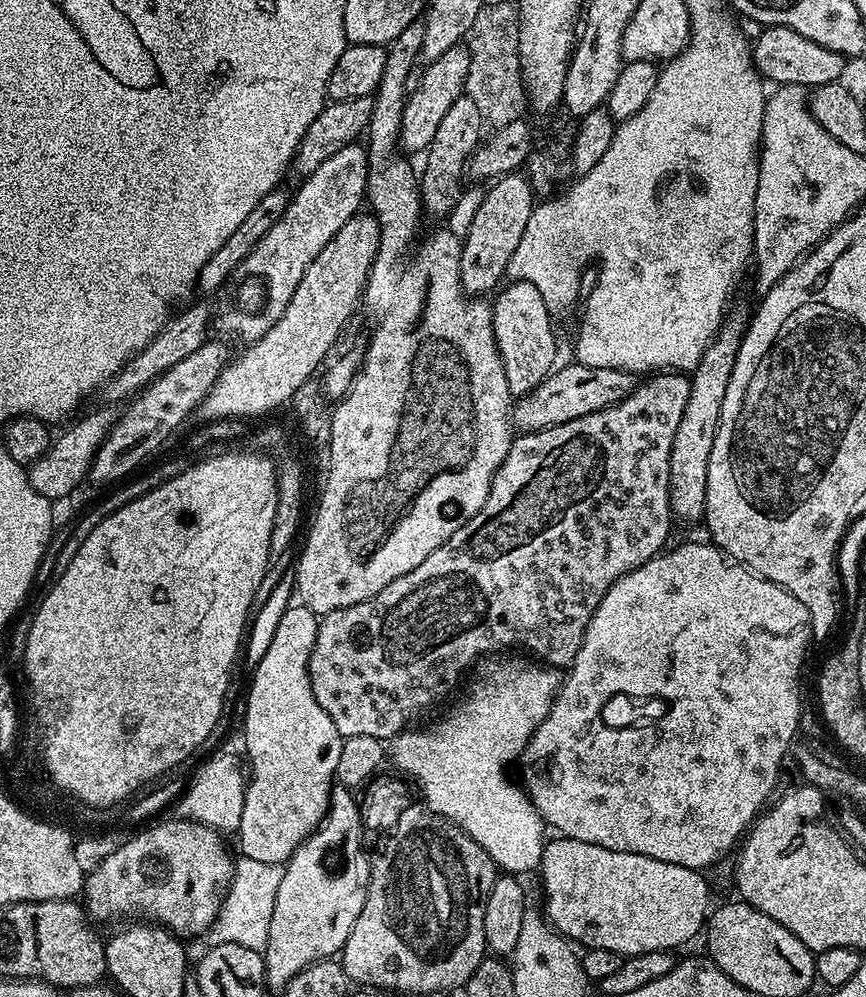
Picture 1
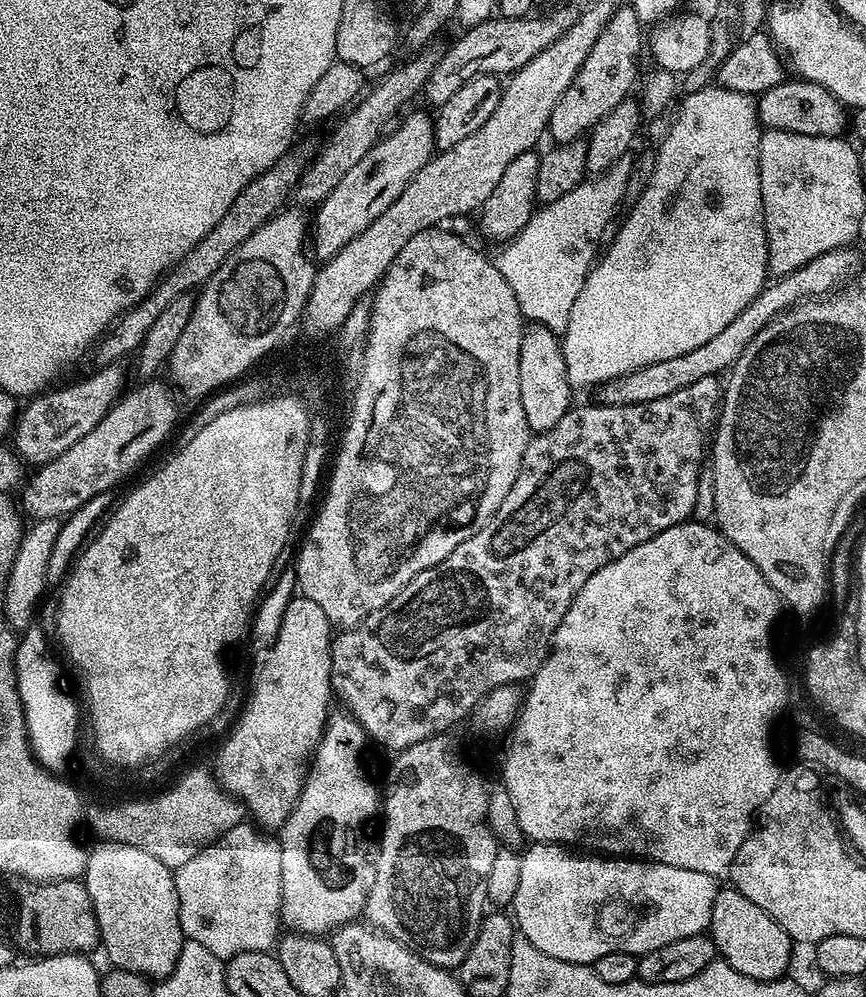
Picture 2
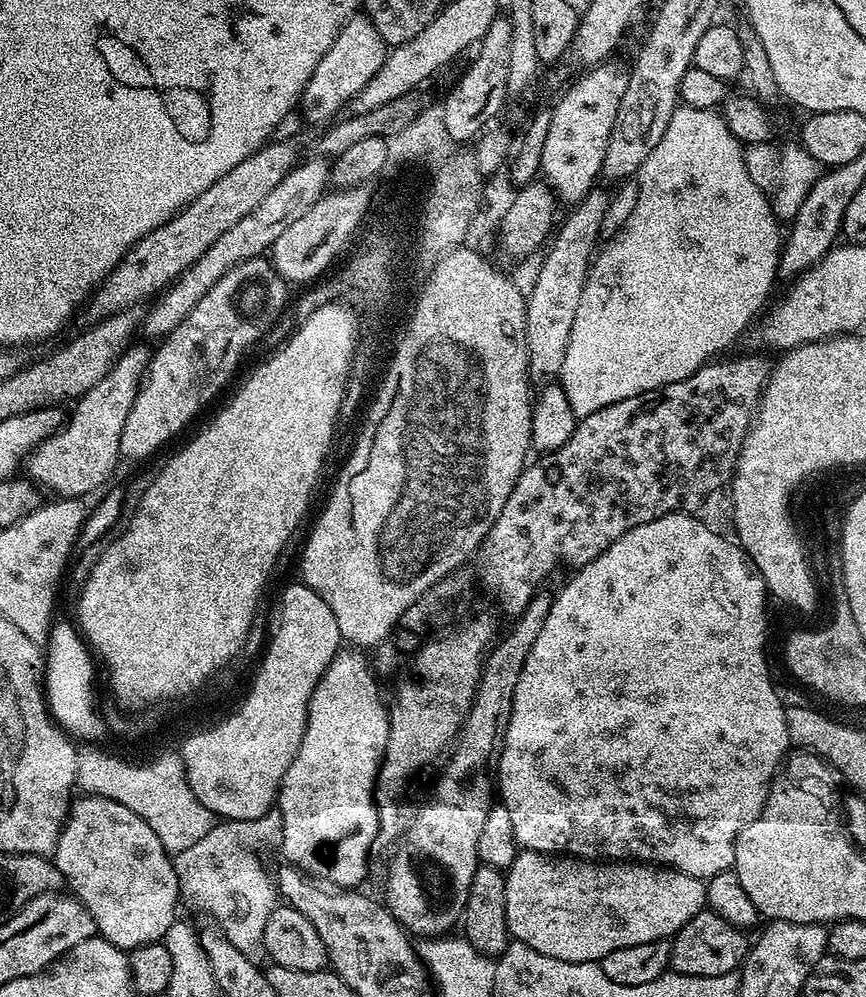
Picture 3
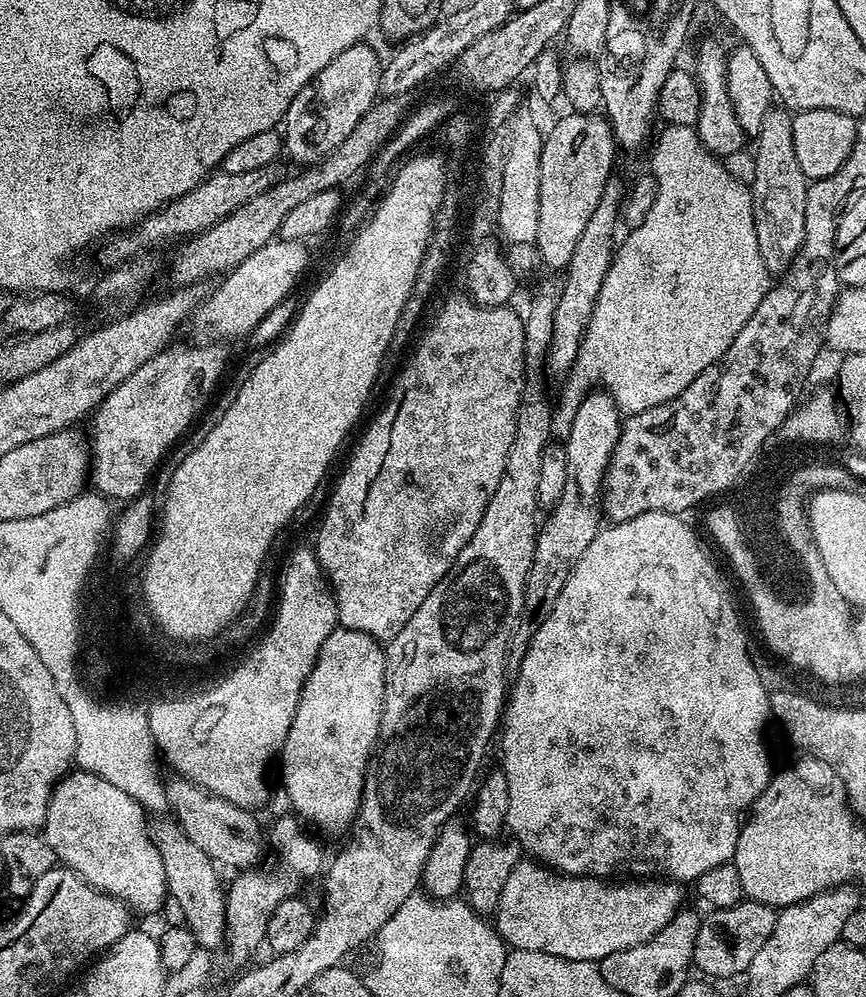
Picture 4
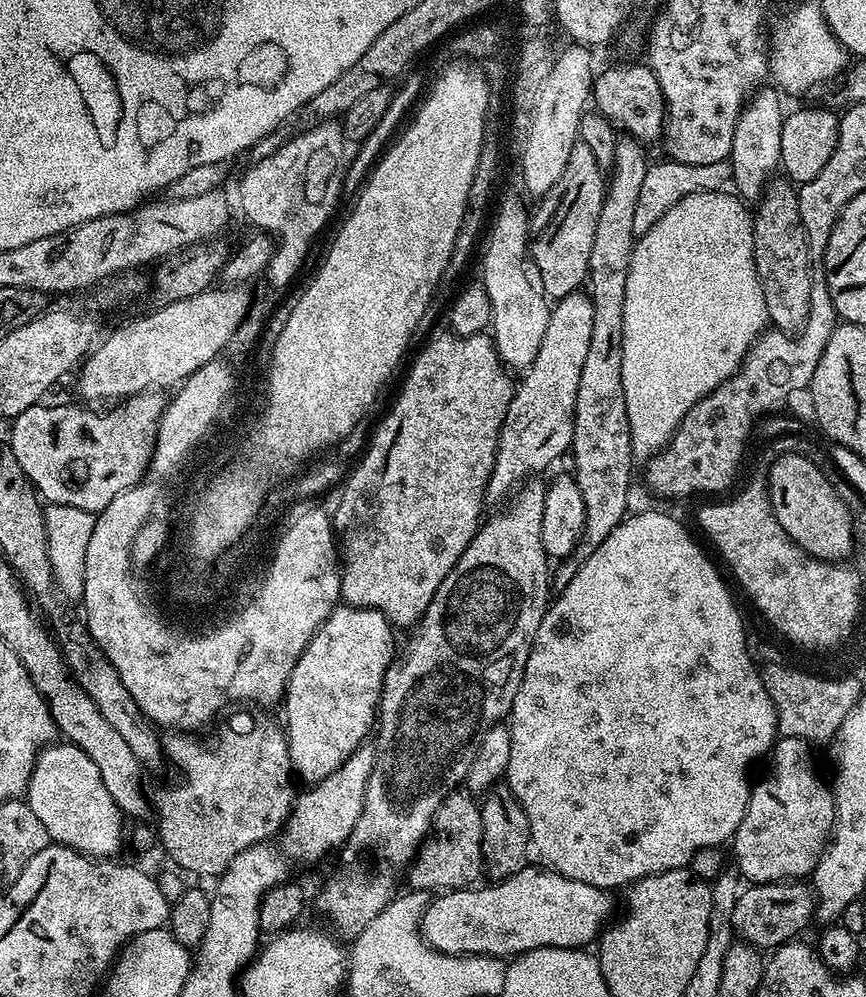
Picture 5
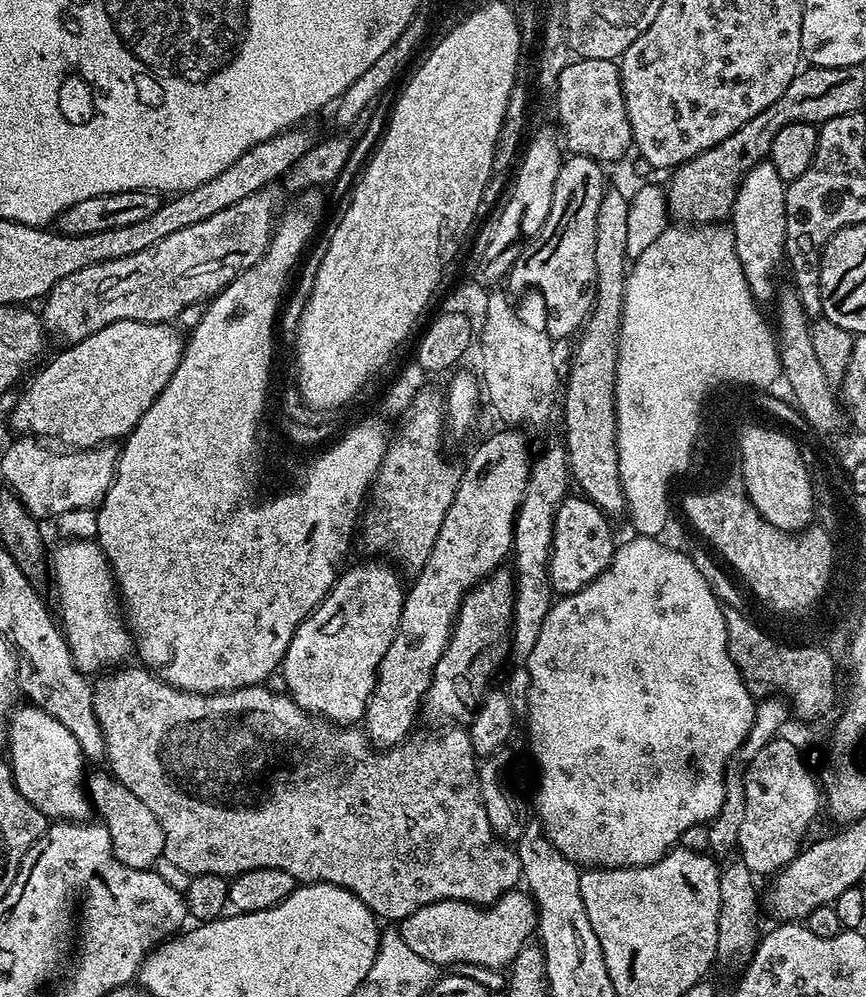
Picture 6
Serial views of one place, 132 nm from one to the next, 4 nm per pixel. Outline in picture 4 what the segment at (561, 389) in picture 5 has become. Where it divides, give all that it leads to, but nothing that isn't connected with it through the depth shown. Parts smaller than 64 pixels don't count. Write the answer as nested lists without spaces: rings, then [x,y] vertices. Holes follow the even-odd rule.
[[[616,178],[609,179],[607,186],[602,190],[602,198],[598,198],[594,214],[590,214],[590,222],[586,222],[582,230],[582,238],[578,238],[578,246],[574,246],[574,255],[571,256],[568,267],[563,269],[558,310],[554,310],[552,341],[546,361],[547,371],[551,375],[553,372],[554,375],[560,376],[559,378],[567,377],[578,358],[580,343],[590,322],[598,290],[602,288],[606,270],[614,255],[614,245],[618,240],[616,220],[618,224],[622,216],[622,201],[625,195],[625,189],[623,187],[620,189]]]

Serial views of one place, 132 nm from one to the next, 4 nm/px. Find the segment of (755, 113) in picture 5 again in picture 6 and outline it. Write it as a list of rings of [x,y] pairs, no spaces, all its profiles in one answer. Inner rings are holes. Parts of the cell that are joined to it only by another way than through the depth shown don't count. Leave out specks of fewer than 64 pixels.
[[[771,159],[755,164],[740,184],[734,200],[730,227],[734,234],[734,246],[738,254],[738,262],[742,262],[742,272],[746,274],[746,282],[750,286],[752,296],[757,304],[767,305],[767,300],[775,301],[776,271],[785,263],[786,253],[786,181],[774,170]]]

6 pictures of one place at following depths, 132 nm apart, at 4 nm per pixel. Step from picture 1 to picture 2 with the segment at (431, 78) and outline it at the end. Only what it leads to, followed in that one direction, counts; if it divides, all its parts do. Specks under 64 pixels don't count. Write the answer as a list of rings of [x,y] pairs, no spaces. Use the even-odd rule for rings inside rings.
[[[412,112],[402,120],[368,151],[366,158],[360,159],[343,176],[342,182],[338,182],[338,186],[334,186],[334,190],[330,190],[328,197],[320,201],[315,209],[316,220],[314,216],[310,224],[310,252],[317,261],[329,260],[335,252],[342,250],[342,246],[346,246],[346,242],[358,238],[358,234],[362,234],[362,230],[366,230],[366,226],[370,226],[370,222],[374,222],[374,218],[384,213],[390,207],[390,202],[394,202],[394,198],[406,190],[414,174],[418,174],[418,170],[422,170],[422,166],[426,166],[426,162],[432,159],[436,147],[433,117],[424,112]]]

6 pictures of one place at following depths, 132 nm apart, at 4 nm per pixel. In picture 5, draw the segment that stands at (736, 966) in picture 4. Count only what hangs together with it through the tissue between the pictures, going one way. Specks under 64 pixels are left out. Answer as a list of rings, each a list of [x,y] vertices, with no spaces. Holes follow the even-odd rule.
[[[804,882],[754,884],[745,887],[742,898],[734,906],[733,933],[743,943],[753,944],[761,950],[775,950],[781,944],[795,941],[796,936],[816,915],[816,897],[813,889]]]

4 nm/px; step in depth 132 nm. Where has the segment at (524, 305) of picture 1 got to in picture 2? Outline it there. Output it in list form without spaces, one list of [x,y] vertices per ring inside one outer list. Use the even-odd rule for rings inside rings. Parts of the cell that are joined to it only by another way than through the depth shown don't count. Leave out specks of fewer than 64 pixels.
[[[532,324],[524,329],[522,350],[518,354],[518,387],[529,433],[539,434],[558,426],[569,408],[573,407],[574,389],[566,370],[561,337],[546,330],[541,324]]]

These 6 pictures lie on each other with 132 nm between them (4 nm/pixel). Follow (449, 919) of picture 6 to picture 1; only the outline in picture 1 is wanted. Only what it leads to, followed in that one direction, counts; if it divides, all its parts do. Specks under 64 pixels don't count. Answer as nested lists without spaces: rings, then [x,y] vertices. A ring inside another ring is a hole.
[[[569,836],[555,839],[545,843],[538,877],[544,883],[543,915],[561,936],[577,945],[584,944],[585,949],[614,950],[627,958],[650,950],[677,950],[699,932],[701,935],[710,915],[708,880],[703,871],[674,866],[674,862],[658,862],[658,858],[646,858],[642,854],[606,850],[606,846],[578,842]]]

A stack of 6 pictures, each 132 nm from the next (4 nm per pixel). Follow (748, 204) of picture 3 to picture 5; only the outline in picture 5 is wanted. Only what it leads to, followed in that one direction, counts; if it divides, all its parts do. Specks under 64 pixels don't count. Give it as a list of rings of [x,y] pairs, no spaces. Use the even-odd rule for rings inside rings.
[[[721,190],[718,192],[694,192],[682,198],[674,206],[670,206],[670,210],[666,210],[666,214],[662,214],[662,218],[658,218],[658,222],[654,222],[654,226],[646,232],[644,236],[637,239],[632,257],[630,258],[630,274],[626,278],[626,302],[622,310],[622,390],[626,394],[626,418],[630,418],[630,434],[632,435],[632,455],[637,461],[647,462],[660,451],[661,448],[667,445],[668,441],[672,439],[672,435],[676,432],[677,426],[682,422],[682,418],[692,409],[699,400],[705,400],[707,396],[722,382],[726,382],[732,375],[739,370],[741,364],[744,362],[745,356],[749,355],[752,343],[756,340],[756,335],[763,330],[764,326],[769,323],[767,314],[766,302],[763,298],[762,286],[759,282],[759,276],[755,272],[754,262],[754,234],[752,233],[753,213],[748,212],[749,205],[741,200],[739,196],[733,194],[728,190]]]

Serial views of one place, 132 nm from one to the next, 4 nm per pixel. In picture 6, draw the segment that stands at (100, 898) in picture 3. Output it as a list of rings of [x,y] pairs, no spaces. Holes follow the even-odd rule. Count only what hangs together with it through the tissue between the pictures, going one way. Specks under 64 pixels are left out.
[[[35,706],[17,707],[8,719],[7,759],[16,789],[43,816],[53,821],[84,820],[89,816],[90,801],[86,791],[86,758],[74,734],[55,718]]]

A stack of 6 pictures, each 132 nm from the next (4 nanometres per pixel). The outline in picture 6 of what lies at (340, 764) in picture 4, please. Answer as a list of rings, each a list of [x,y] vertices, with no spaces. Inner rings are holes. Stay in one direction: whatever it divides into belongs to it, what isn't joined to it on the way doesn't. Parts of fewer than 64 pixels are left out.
[[[384,562],[372,563],[376,564],[356,564],[352,569],[341,571],[336,585],[328,591],[328,597],[298,626],[282,665],[283,687],[292,701],[313,716],[341,726],[363,721],[368,699],[376,685],[376,672],[386,650],[390,650],[390,642],[394,642],[402,618],[406,588],[396,577],[397,569]]]

